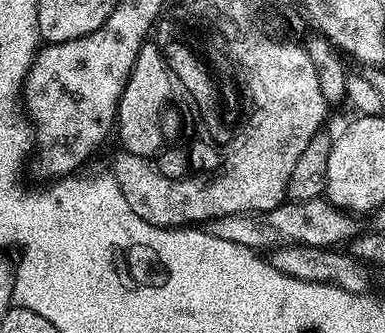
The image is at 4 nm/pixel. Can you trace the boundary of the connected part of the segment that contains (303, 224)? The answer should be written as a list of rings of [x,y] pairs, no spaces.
[[[321,197],[302,202],[287,201],[271,211],[228,213],[226,217],[211,219],[208,230],[210,234],[220,237],[220,241],[232,241],[255,249],[263,249],[262,247],[270,245],[271,247],[301,245],[334,249],[359,234],[360,228],[353,217],[355,216],[349,210],[343,210],[329,199]]]

